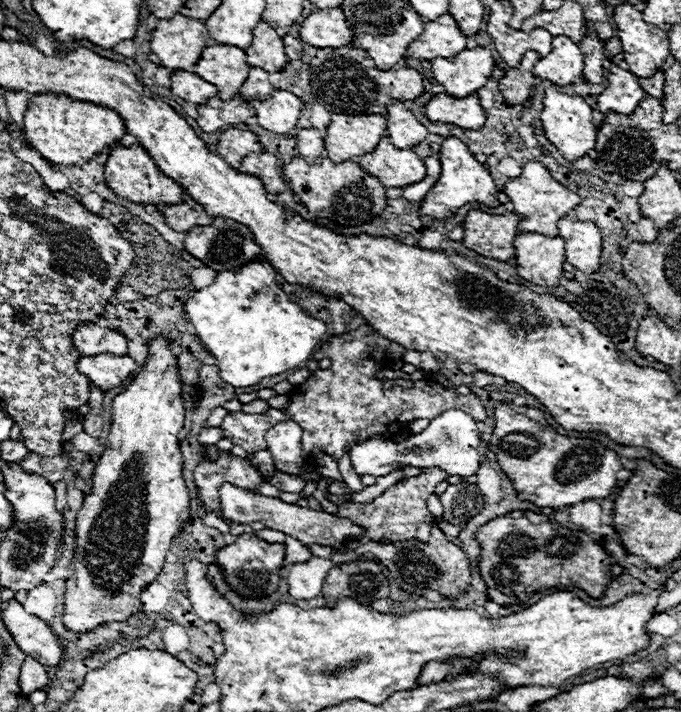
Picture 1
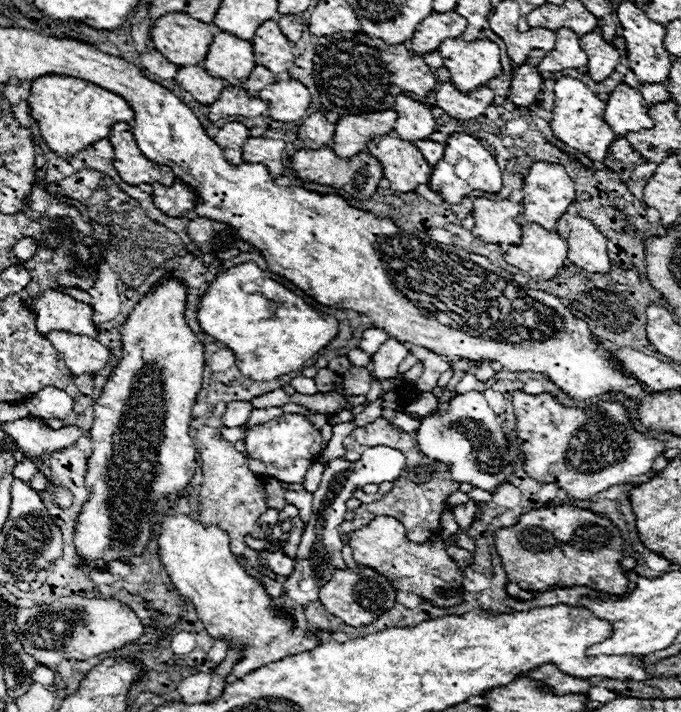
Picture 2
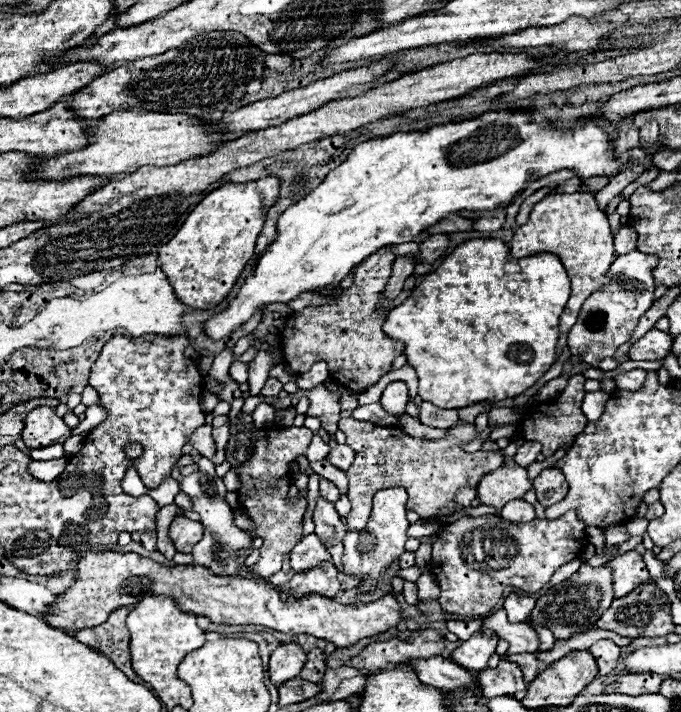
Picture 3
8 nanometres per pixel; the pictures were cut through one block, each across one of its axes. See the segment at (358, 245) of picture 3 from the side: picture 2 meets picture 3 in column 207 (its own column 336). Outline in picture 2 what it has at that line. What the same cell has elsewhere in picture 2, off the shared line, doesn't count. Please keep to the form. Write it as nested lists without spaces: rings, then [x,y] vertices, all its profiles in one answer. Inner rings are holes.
[[[254,262],[220,272],[198,306],[200,328],[232,350],[242,376],[250,380],[274,380],[298,370],[338,334],[338,320],[308,306],[280,282],[266,278]]]

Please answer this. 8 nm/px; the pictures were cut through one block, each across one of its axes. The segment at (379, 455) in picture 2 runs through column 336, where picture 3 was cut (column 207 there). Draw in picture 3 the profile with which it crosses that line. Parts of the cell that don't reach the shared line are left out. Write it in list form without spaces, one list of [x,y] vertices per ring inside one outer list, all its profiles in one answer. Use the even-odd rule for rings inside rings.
[[[200,458],[198,470],[188,476],[180,476],[178,482],[180,482],[180,490],[192,498],[194,510],[200,514],[200,522],[202,522],[204,534],[206,534],[200,540],[200,544],[196,544],[192,550],[194,564],[200,564],[220,576],[238,576],[238,572],[244,568],[244,560],[246,560],[246,556],[240,556],[240,552],[252,544],[252,538],[232,524],[232,518],[234,518],[232,508],[224,502],[224,496],[228,490],[224,488],[222,478],[216,476],[214,464],[208,458]]]

